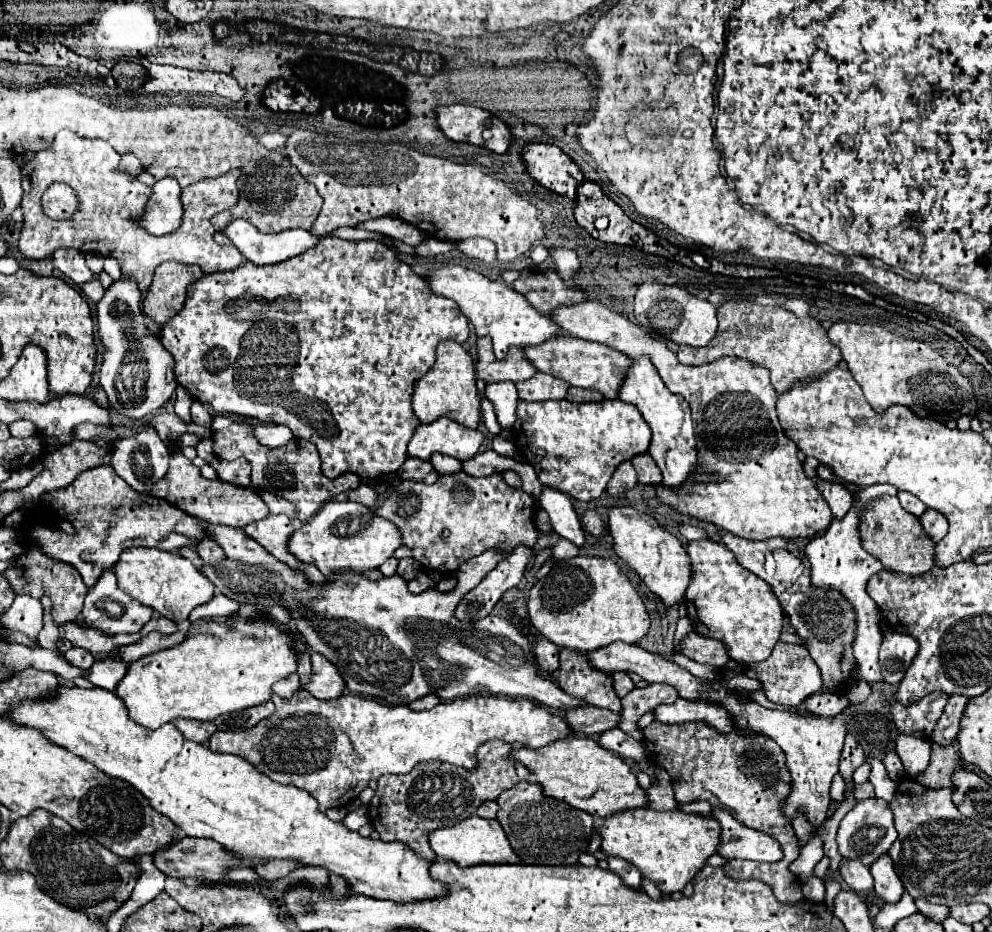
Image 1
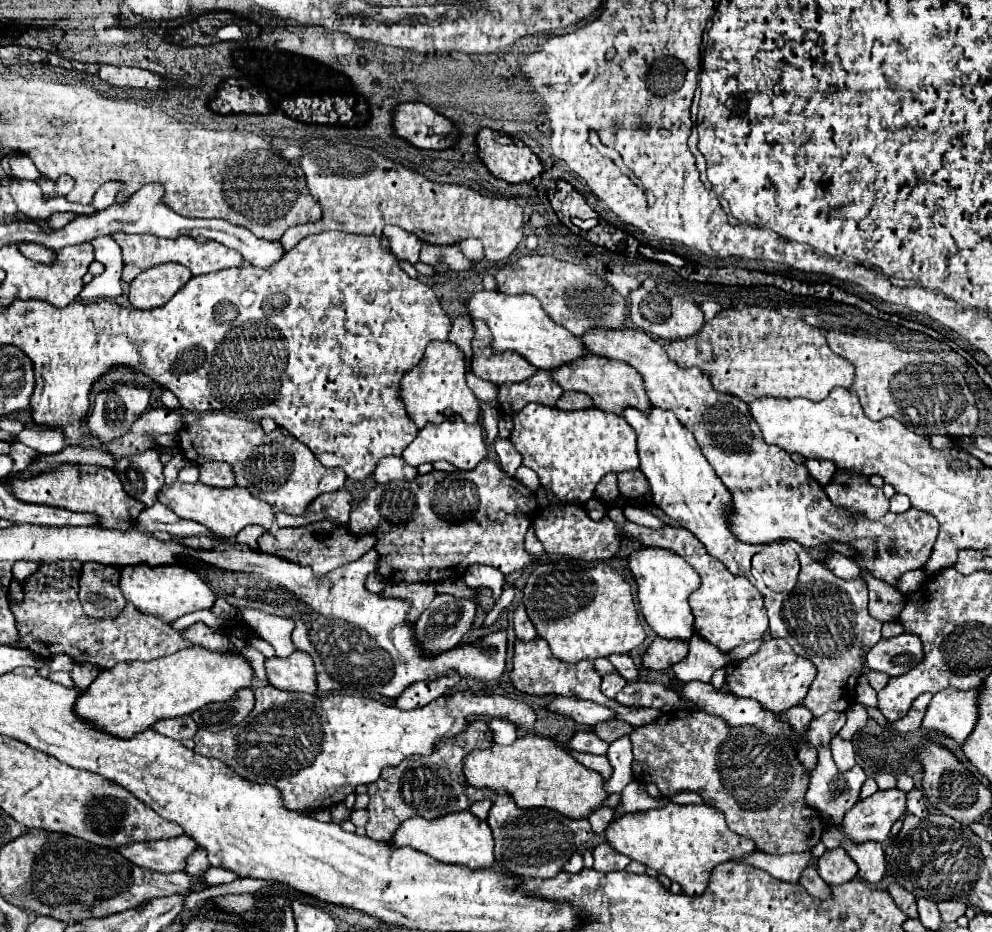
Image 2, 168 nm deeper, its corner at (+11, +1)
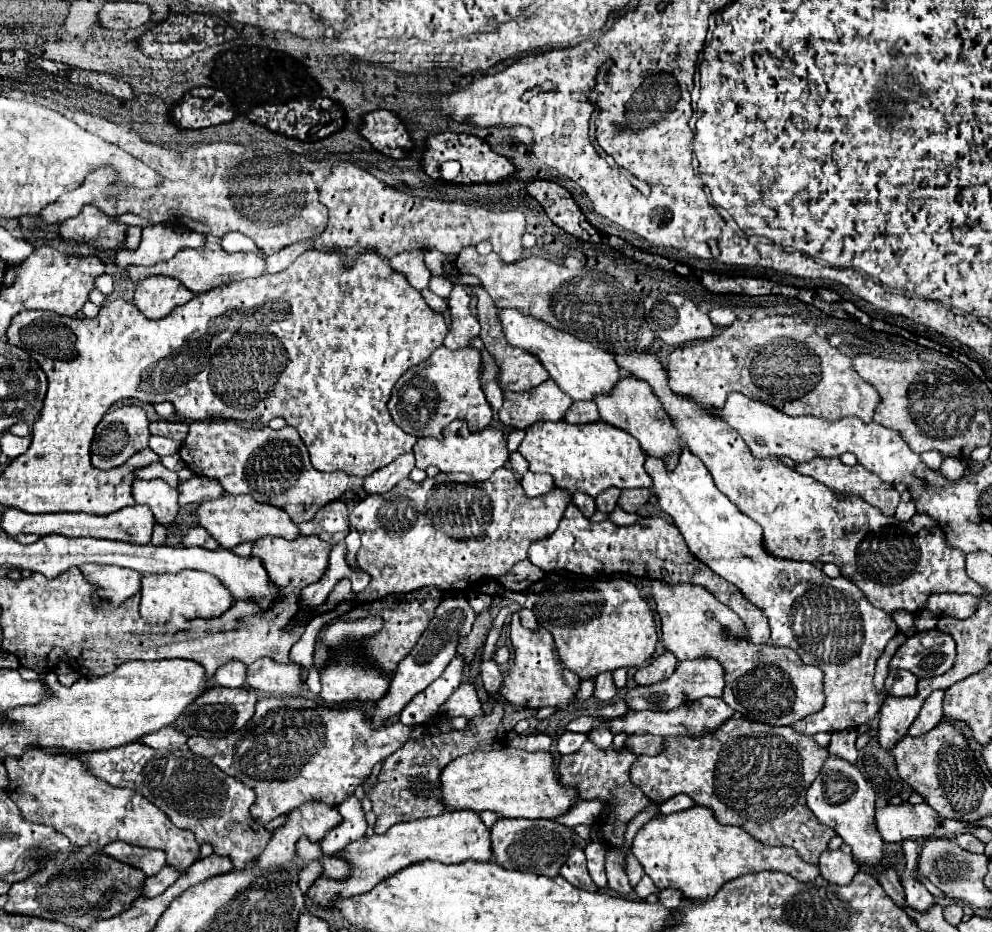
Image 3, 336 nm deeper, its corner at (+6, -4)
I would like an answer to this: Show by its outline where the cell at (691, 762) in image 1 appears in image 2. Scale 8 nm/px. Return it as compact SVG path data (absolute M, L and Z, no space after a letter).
M680 710L666 712L656 722L634 728L630 740L634 752L632 770L636 782L654 782L660 794L666 798L686 790L700 794L704 804L718 808L726 816L726 824L732 832L752 838L760 850L768 854L808 852L820 842L824 822L820 820L820 812L804 804L808 772L804 772L788 740L768 736L754 726L732 728L716 716Z

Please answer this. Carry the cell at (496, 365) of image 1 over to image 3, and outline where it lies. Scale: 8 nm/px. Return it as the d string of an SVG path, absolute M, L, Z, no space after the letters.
M475 287L475 295L477 295L477 319L481 323L481 339L485 343L485 347L489 349L489 353L493 353L493 357L497 359L499 367L501 367L501 389L505 391L529 391L537 385L541 385L543 381L549 379L549 373L547 369L537 361L537 357L525 353L523 349L517 349L517 347L511 347L507 341L505 341L505 333L501 329L501 321L497 321L497 307L493 303L493 299L487 295L487 293L481 293L483 289L481 287Z

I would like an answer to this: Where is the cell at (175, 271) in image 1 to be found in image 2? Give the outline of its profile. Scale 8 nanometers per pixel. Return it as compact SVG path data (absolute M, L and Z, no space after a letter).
M160 264L138 274L130 284L130 304L138 310L164 306L174 292L190 280L188 268L182 264Z

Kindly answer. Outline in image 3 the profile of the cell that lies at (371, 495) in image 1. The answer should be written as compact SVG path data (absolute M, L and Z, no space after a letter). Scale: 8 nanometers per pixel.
M333 501L317 511L317 515L299 525L301 535L317 535L325 543L341 543L349 533L349 511L343 501Z

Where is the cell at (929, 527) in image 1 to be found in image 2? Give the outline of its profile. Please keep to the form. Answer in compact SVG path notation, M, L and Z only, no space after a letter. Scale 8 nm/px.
M590 328L588 332L584 332L582 340L584 340L584 346L588 348L588 352L628 362L636 372L640 372L650 402L658 408L672 410L676 414L676 418L694 434L698 446L702 448L702 454L706 456L706 460L710 462L714 472L720 476L720 480L732 494L730 524L732 524L732 534L738 540L744 540L748 544L768 544L768 542L786 538L786 540L796 540L798 544L802 544L806 548L828 544L830 540L840 540L854 548L854 552L858 554L858 560L860 560L858 566L868 568L868 572L872 572L876 578L890 582L890 584L894 584L898 580L898 576L908 570L924 568L924 564L932 552L934 540L938 536L938 522L934 520L934 516L930 516L922 510L910 508L904 514L888 512L884 518L880 518L876 522L866 520L866 518L858 518L852 522L850 514L846 510L836 508L828 500L824 488L808 474L804 464L792 462L788 452L764 442L764 438L760 436L760 426L756 424L756 420L752 420L752 414L748 412L748 404L744 400L740 400L738 396L716 392L712 388L712 380L708 380L708 374L700 372L700 368L676 366L666 356L664 346L660 346L656 340L652 340L646 332L632 330L632 328L622 328L622 330Z

